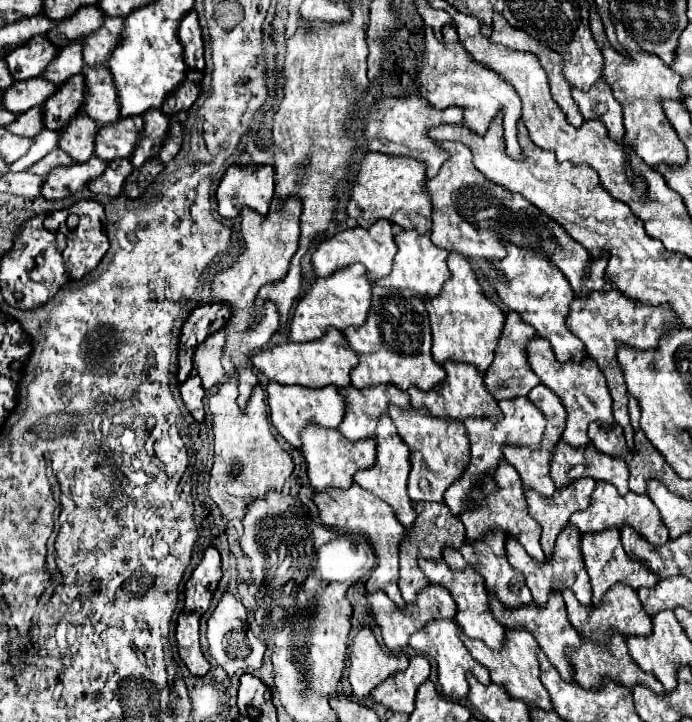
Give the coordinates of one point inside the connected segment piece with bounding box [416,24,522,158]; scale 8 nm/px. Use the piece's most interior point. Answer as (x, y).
(446, 76)

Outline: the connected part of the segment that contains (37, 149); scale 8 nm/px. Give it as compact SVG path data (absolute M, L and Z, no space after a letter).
M44 128L44 130L32 140L30 150L28 150L22 158L18 158L14 164L10 164L10 172L28 170L34 162L38 162L40 158L44 158L52 148L56 148L56 144L58 144L58 132Z

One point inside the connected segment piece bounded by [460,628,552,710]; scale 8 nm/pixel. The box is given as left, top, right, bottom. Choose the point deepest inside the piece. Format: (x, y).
(515, 666)

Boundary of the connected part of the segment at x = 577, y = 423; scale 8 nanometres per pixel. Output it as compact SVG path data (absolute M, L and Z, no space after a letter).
M534 336L528 342L526 356L528 356L530 368L536 372L540 382L544 386L548 386L562 400L562 404L566 408L568 418L566 418L566 430L564 430L562 438L570 446L578 448L578 446L586 446L590 442L590 438L586 434L586 428L588 428L590 422L602 420L604 424L610 424L614 420L614 416L612 416L612 398L610 398L608 384L604 382L602 370L596 366L596 362L590 356L586 356L584 362L558 362L552 354L552 348L550 348L548 340L544 340L540 336Z

